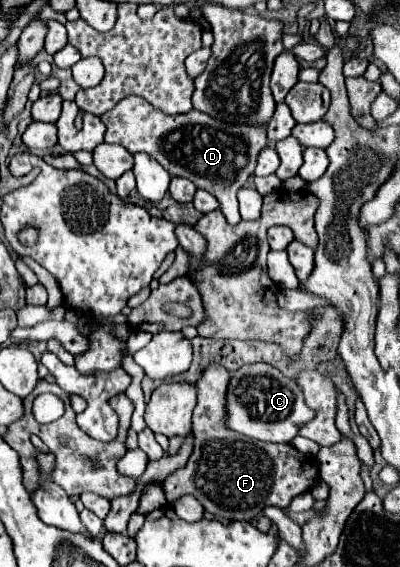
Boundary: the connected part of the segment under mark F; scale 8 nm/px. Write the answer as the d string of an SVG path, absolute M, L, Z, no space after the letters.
M209 363L197 381L197 407L193 411L193 453L183 469L165 479L167 501L191 493L217 519L253 521L267 505L289 507L291 499L305 493L319 481L315 457L299 453L291 445L259 443L225 427L225 391L229 371Z

